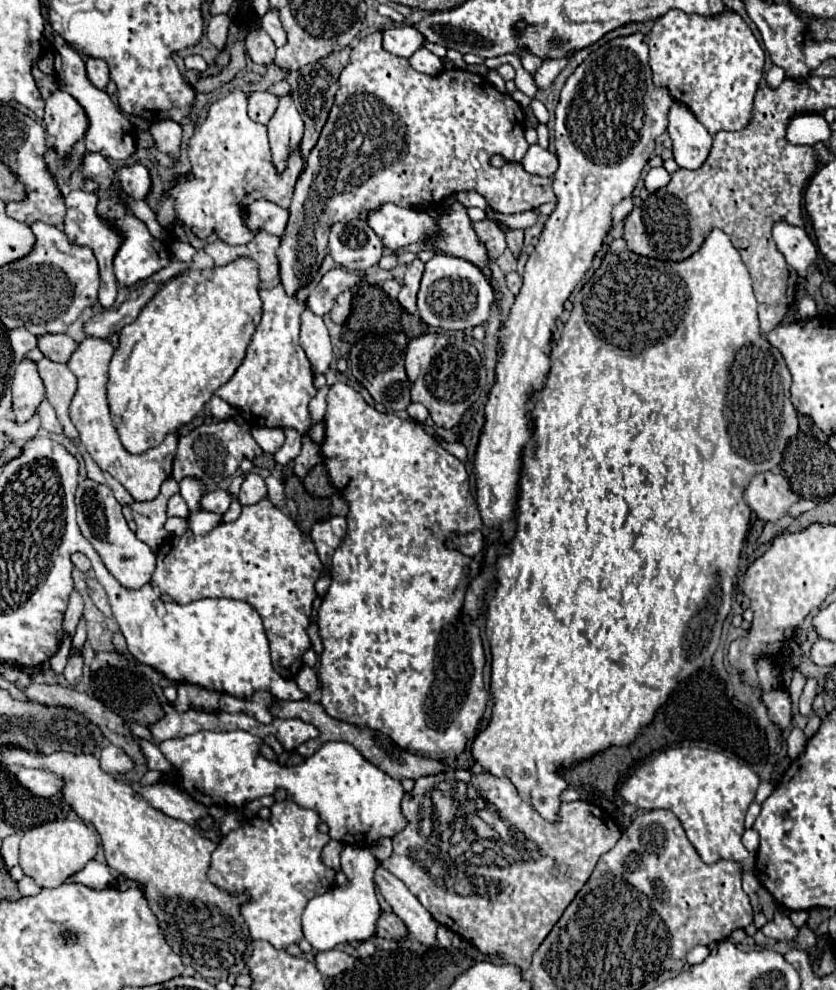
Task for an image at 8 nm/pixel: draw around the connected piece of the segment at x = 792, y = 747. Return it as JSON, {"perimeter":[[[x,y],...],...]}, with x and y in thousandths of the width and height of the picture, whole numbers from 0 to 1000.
{"perimeter":[[[947,736],[945,744],[943,744],[943,763],[945,763],[945,767],[955,767],[955,763],[959,763],[964,751],[967,751],[967,744],[962,742],[962,738],[959,736]]]}

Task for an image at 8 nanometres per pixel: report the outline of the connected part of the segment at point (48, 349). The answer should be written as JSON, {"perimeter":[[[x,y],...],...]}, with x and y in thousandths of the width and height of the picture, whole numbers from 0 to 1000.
{"perimeter":[[[55,336],[45,340],[45,353],[53,357],[53,361],[60,361],[67,367],[81,367],[86,357],[93,353],[93,346],[77,336],[72,338]]]}

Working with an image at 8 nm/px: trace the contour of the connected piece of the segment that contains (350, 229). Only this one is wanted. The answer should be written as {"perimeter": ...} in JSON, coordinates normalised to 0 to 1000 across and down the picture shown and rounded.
{"perimeter":[[[421,221],[397,227],[392,252],[402,268],[419,274],[438,274],[452,268],[459,247],[438,223]]]}

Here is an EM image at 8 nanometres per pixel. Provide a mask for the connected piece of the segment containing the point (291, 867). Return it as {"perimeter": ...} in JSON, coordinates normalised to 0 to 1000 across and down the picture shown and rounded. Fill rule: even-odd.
{"perimeter":[[[335,809],[323,815],[323,825],[304,825],[287,837],[275,839],[261,852],[254,864],[249,886],[256,894],[280,902],[297,900],[299,910],[289,916],[289,926],[301,948],[325,953],[330,959],[356,955],[361,942],[361,920],[371,908],[390,902],[402,894],[402,878],[392,876],[383,862],[395,849],[380,837],[383,823],[373,817],[356,815],[352,809]]]}

